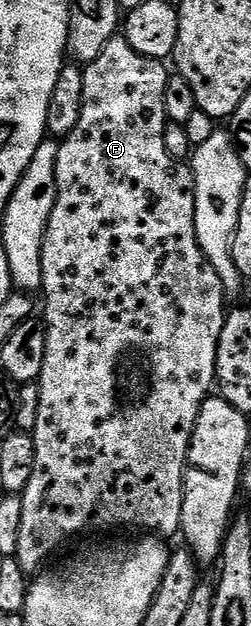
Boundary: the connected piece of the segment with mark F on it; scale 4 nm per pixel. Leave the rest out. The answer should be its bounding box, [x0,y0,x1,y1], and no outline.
[16,35,224,574]

